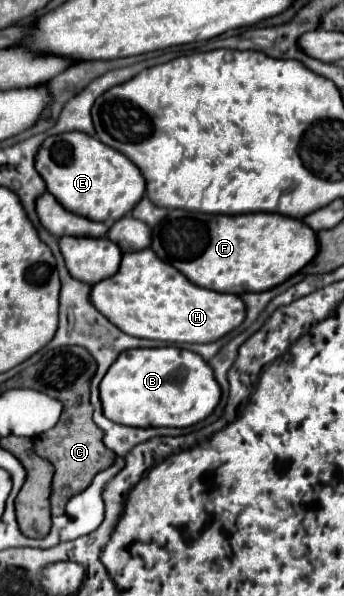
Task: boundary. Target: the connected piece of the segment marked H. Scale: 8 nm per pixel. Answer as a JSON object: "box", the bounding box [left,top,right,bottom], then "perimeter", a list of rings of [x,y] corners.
{"box":[90,249,246,343],"perimeter":[[[150,249],[124,253],[116,275],[92,285],[90,303],[120,331],[166,343],[212,343],[244,321],[246,307],[238,295],[218,293],[190,283],[178,269],[160,261]]]}

